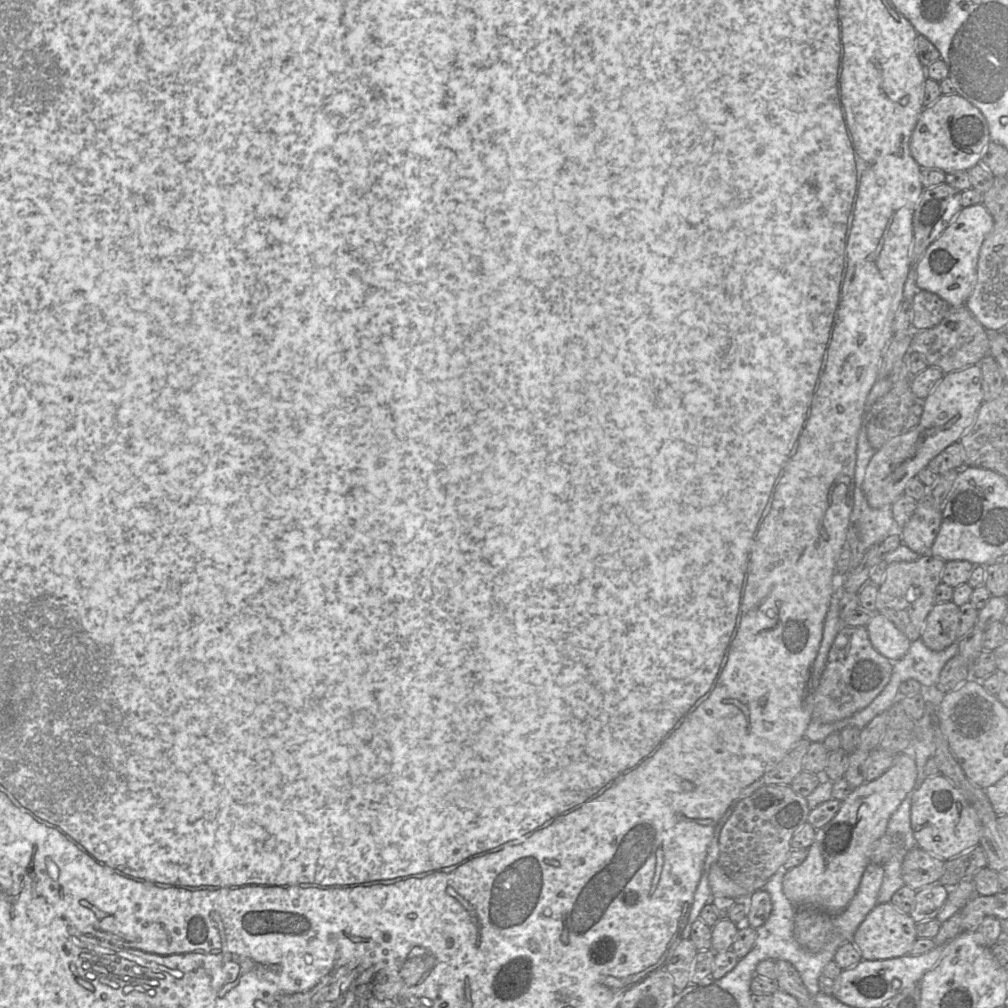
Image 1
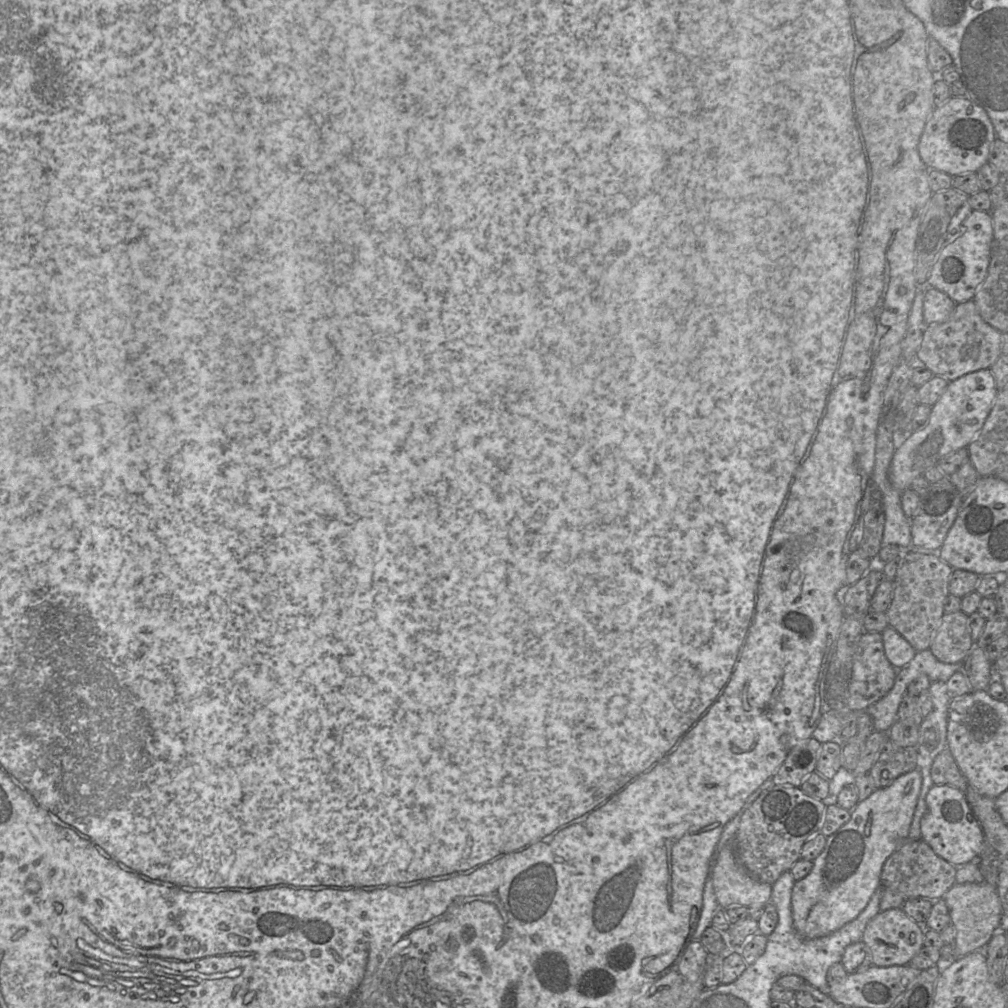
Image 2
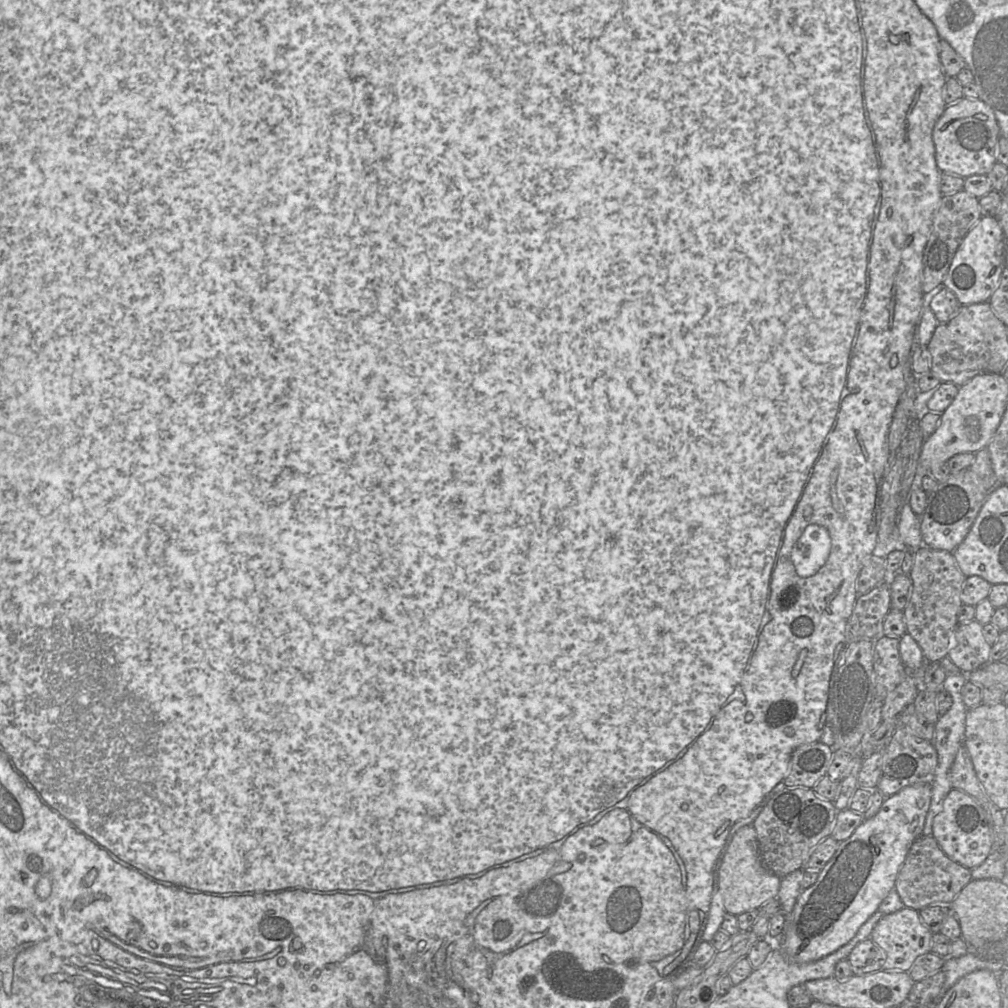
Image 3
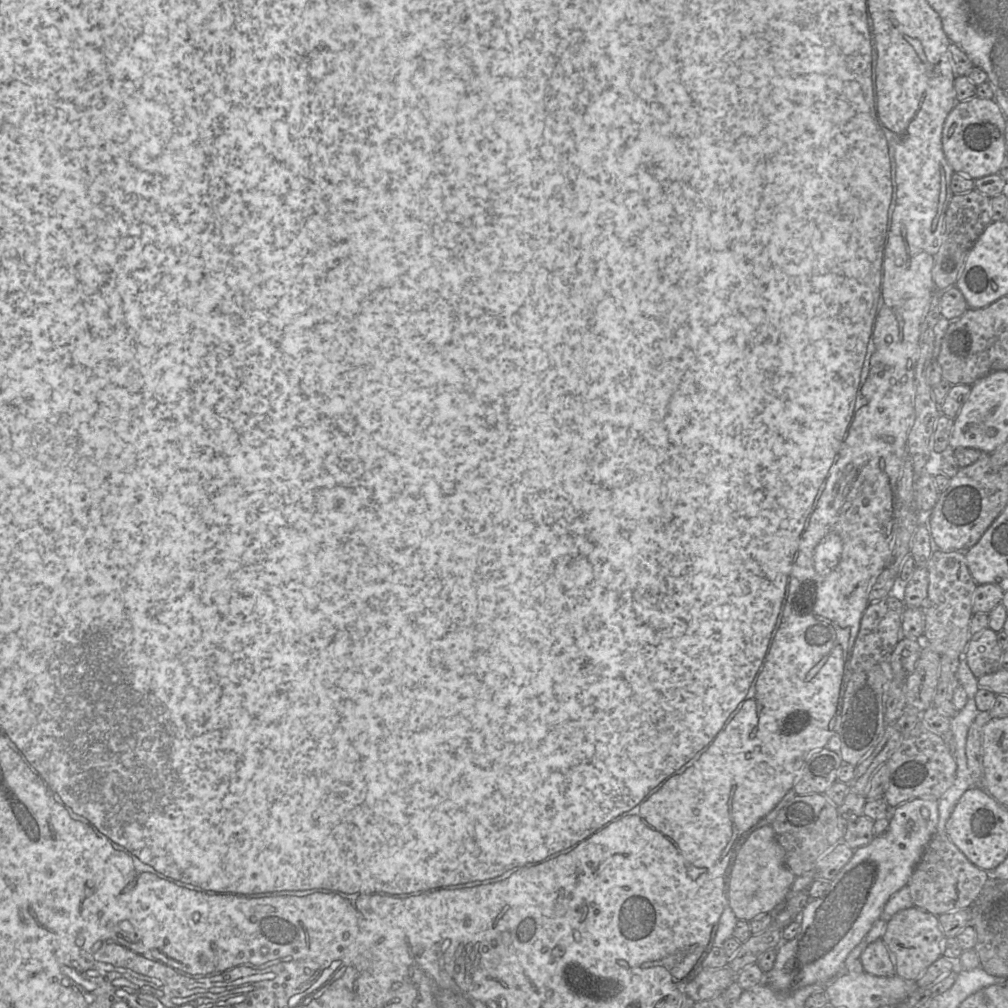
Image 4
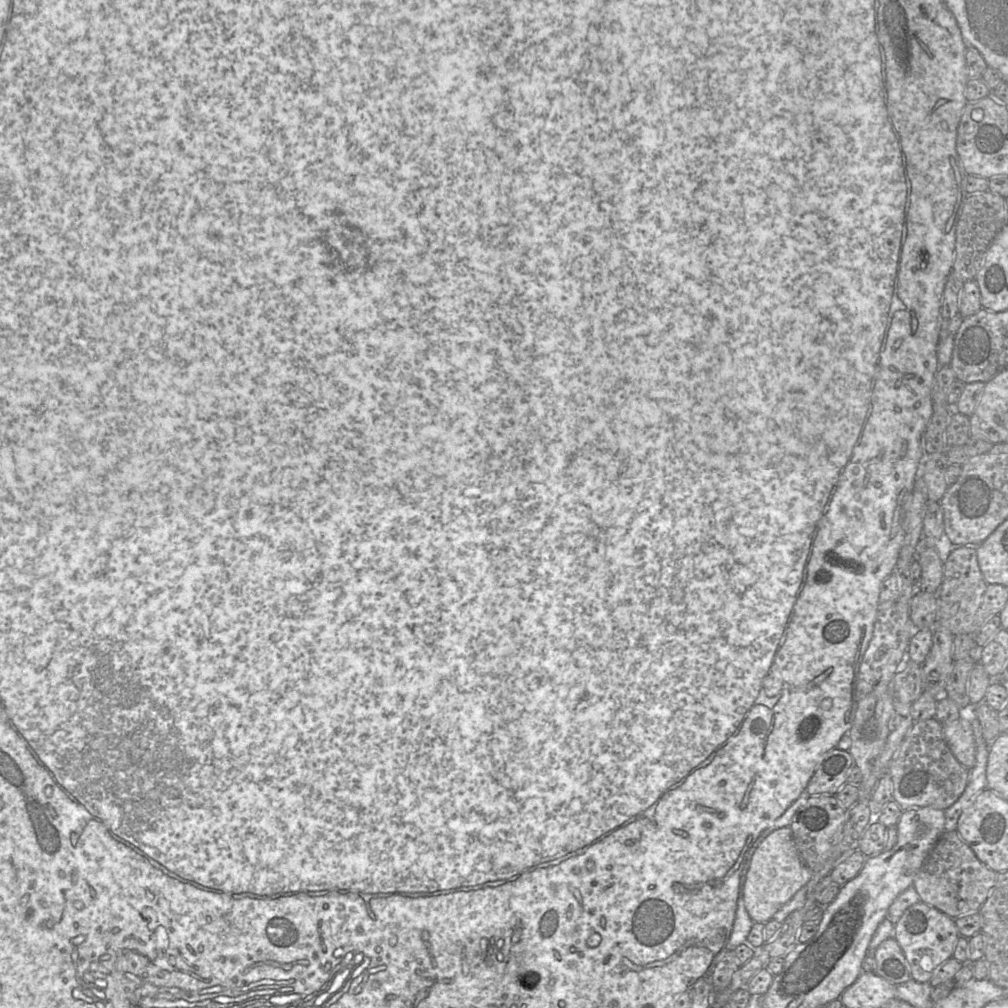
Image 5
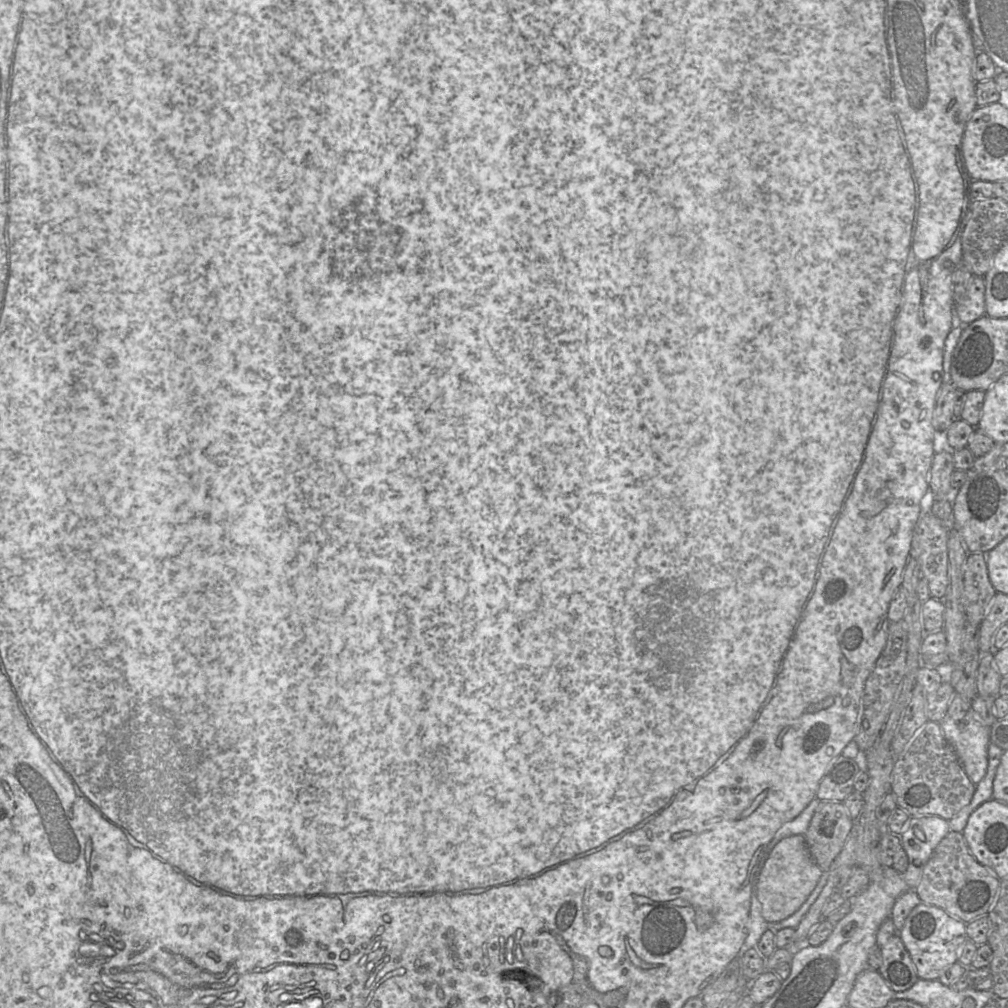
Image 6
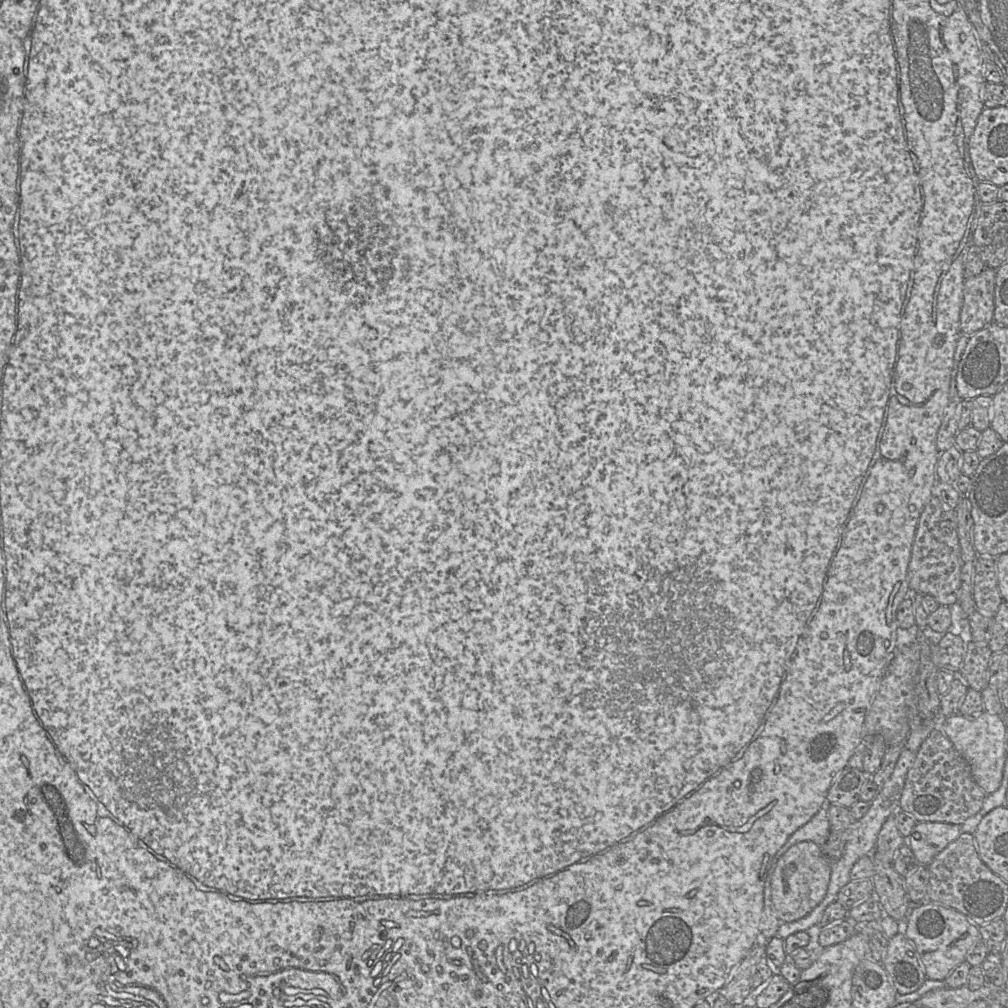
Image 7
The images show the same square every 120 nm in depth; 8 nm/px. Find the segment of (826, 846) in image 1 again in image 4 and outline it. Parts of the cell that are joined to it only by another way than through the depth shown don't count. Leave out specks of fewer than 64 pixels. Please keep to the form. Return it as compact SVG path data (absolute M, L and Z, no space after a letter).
M914 799L895 809L890 809L890 823L887 831L875 836L866 846L854 850L849 862L830 881L823 896L811 899L800 913L801 929L792 940L782 942L776 949L776 960L771 971L766 973L766 981L771 988L781 994L793 993L805 986L827 984L845 972L844 962L849 953L863 940L877 920L881 918L890 897L907 886L911 875L921 859L928 842L935 834L938 823L937 800Z

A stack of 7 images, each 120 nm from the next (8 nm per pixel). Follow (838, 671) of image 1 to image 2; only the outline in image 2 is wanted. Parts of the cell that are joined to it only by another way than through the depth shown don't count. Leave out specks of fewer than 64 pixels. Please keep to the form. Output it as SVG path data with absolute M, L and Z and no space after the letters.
M866 631L858 639L852 659L852 670L847 689L847 706L853 712L865 710L884 697L893 687L897 670L887 659L880 632Z

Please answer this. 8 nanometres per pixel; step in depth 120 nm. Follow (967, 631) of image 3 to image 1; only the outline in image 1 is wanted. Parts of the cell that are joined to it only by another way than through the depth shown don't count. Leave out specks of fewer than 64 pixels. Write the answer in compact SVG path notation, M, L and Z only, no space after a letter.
M951 601L935 604L919 638L932 651L942 651L959 638L959 607Z

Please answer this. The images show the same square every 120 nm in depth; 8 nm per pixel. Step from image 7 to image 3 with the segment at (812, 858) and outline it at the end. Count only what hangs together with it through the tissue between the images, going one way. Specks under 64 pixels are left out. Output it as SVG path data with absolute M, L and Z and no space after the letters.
M752 825L737 829L729 838L716 867L718 887L727 913L738 916L758 910L767 902L777 899L781 878L770 872L762 863L758 850L757 834Z

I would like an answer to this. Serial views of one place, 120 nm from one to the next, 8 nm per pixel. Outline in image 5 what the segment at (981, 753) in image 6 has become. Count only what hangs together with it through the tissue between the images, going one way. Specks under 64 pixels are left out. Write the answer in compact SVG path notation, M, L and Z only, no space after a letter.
M960 718L951 724L942 725L944 737L956 759L970 770L976 763L976 742L968 719Z

